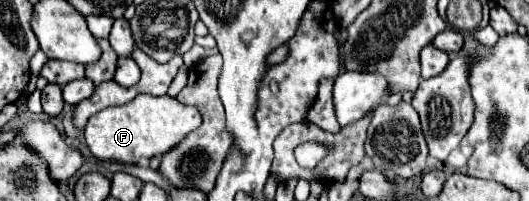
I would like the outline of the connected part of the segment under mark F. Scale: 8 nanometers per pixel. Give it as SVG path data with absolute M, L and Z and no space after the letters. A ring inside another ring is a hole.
M137 95L123 107L107 107L101 113L89 117L85 125L85 141L93 157L115 159L121 163L141 163L151 157L161 157L179 143L191 129L199 127L199 111L191 105L183 105L169 95Z

